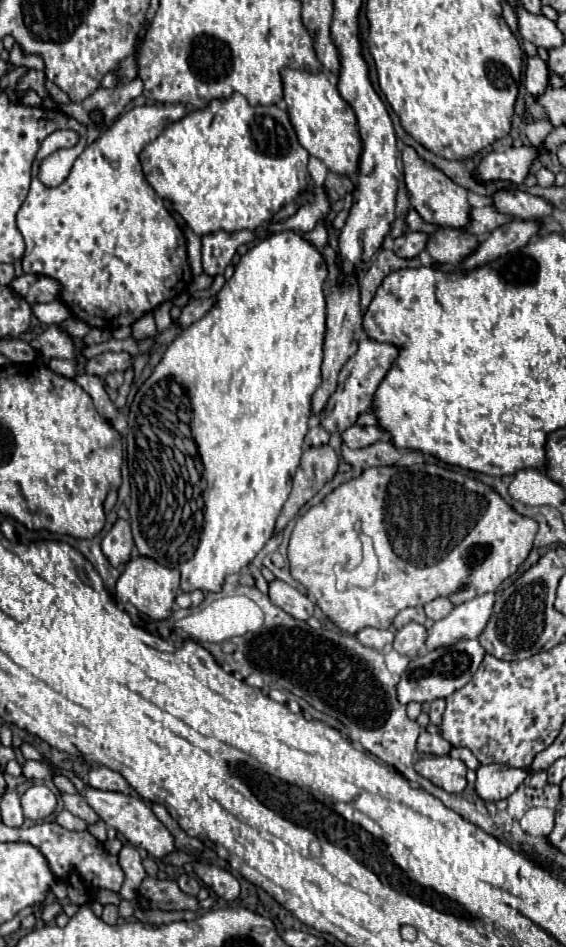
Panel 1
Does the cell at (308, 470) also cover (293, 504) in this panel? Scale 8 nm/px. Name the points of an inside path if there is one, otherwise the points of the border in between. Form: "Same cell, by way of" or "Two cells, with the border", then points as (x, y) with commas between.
Same cell, by way of (303, 486)

